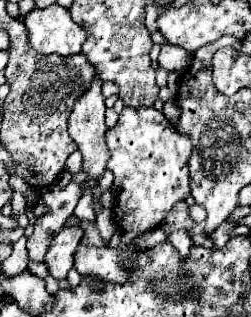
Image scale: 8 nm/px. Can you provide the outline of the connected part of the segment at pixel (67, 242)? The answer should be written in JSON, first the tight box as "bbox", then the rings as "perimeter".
{"bbox":[46,226,82,278],"perimeter":[[[62,226],[62,230],[54,236],[48,252],[46,252],[46,266],[50,276],[66,278],[68,270],[74,266],[74,252],[80,244],[82,228],[80,226]]]}

